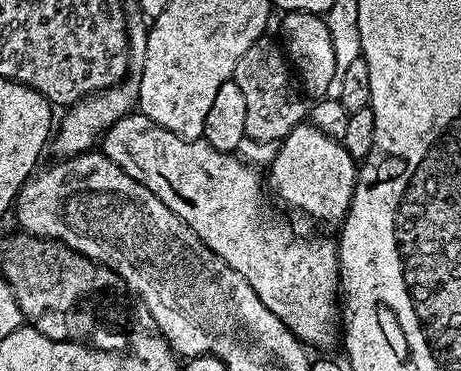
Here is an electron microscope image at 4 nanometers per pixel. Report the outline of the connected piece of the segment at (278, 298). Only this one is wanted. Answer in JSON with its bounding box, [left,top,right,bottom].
[100,113,340,348]

